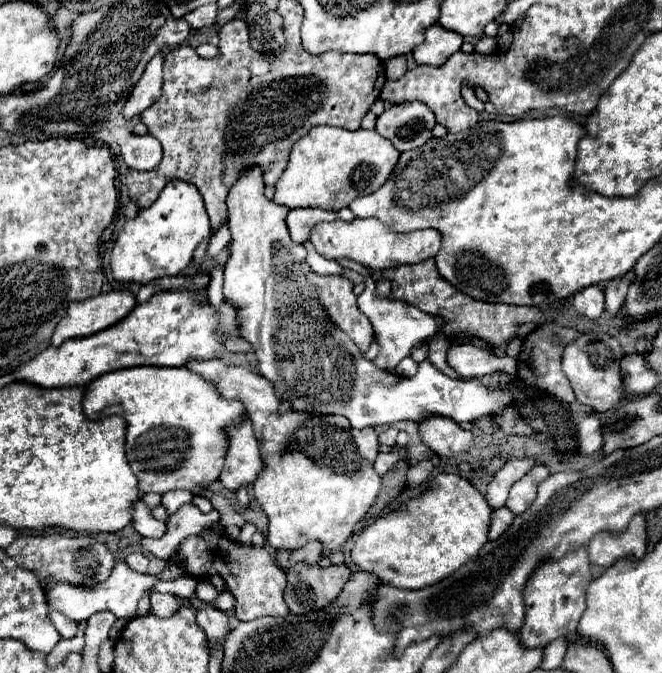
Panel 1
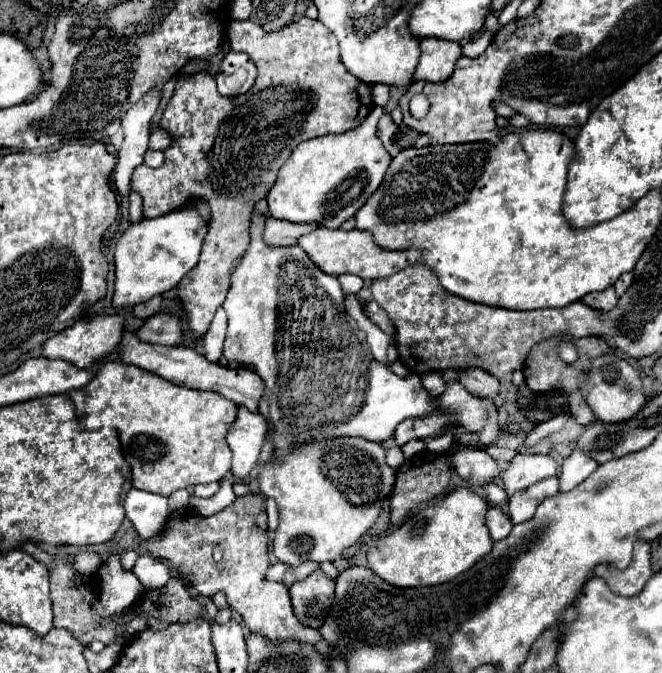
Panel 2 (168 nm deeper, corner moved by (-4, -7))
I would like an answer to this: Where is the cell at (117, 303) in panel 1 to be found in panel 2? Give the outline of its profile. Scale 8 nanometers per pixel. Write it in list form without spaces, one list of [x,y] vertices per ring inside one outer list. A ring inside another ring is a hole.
[[[91,314],[79,322],[75,322],[71,328],[65,328],[63,332],[55,334],[47,344],[43,344],[43,356],[45,358],[61,358],[67,360],[79,368],[89,368],[93,362],[105,358],[109,352],[119,346],[121,336],[125,332],[125,318],[119,314]]]

